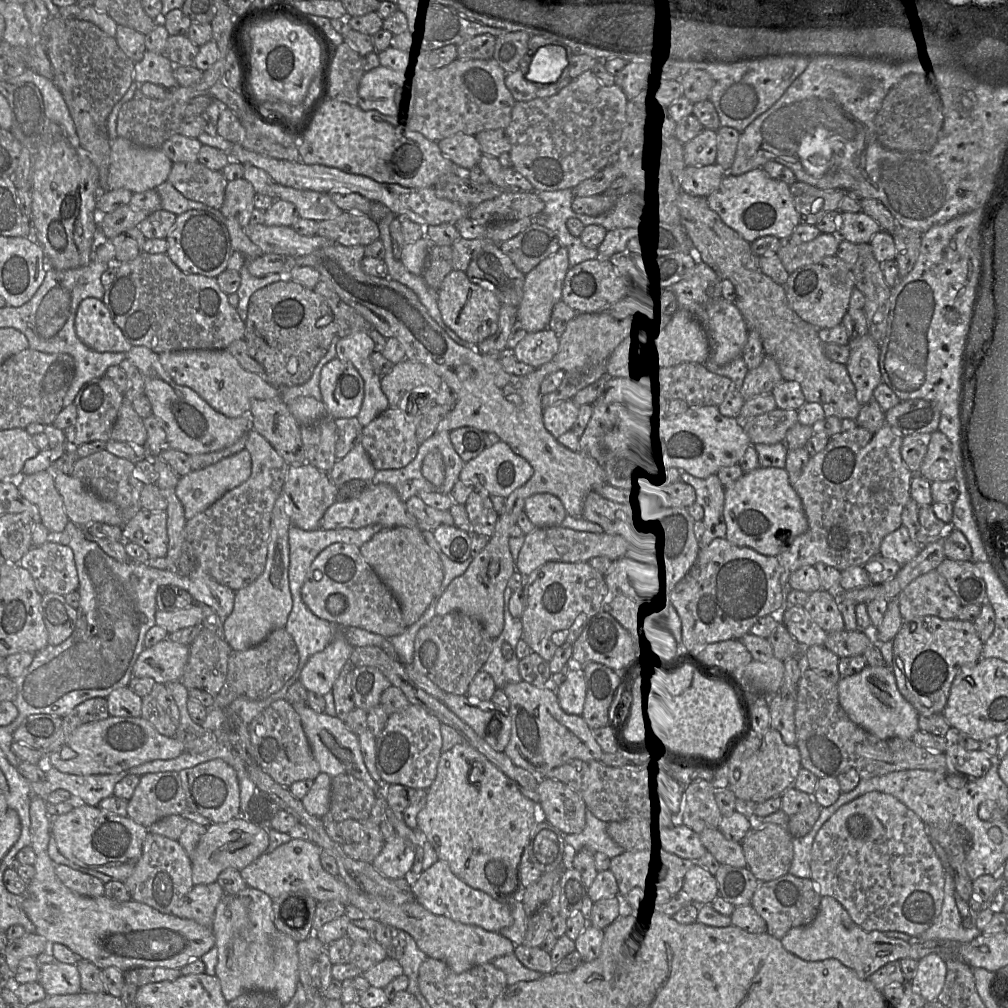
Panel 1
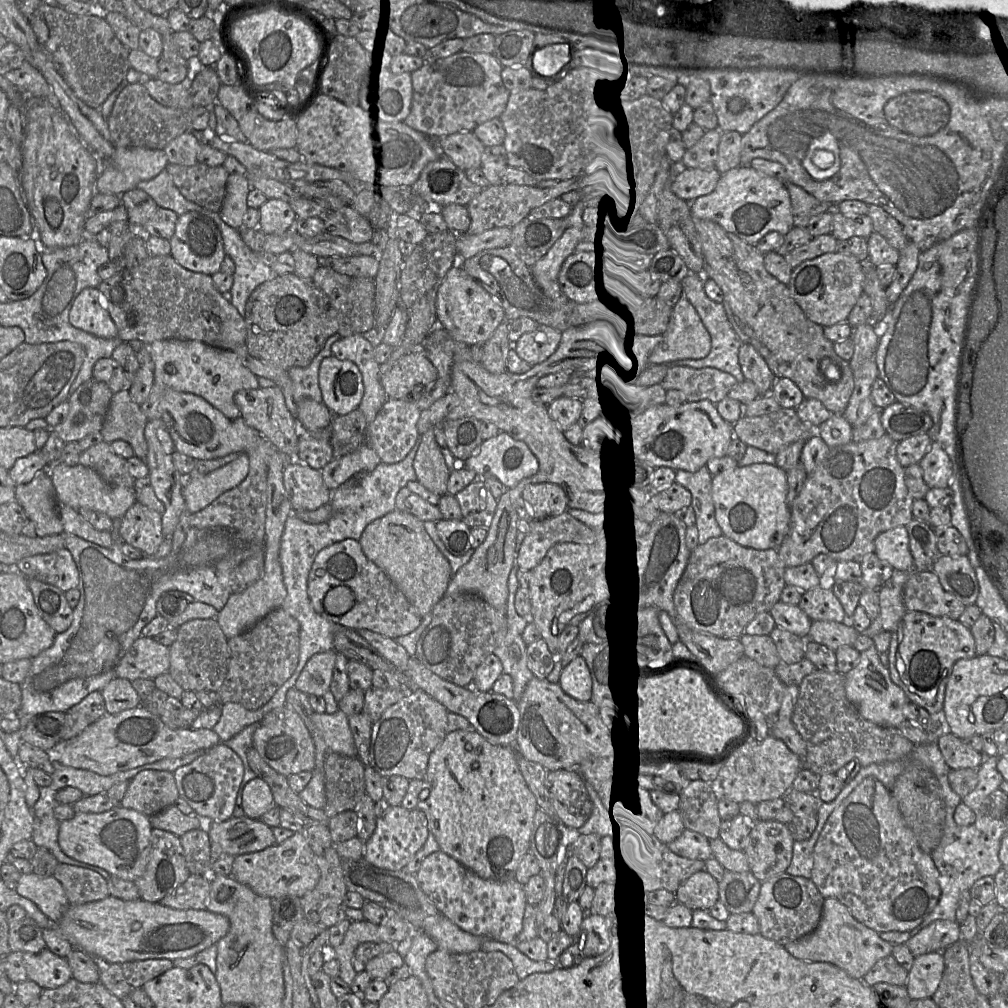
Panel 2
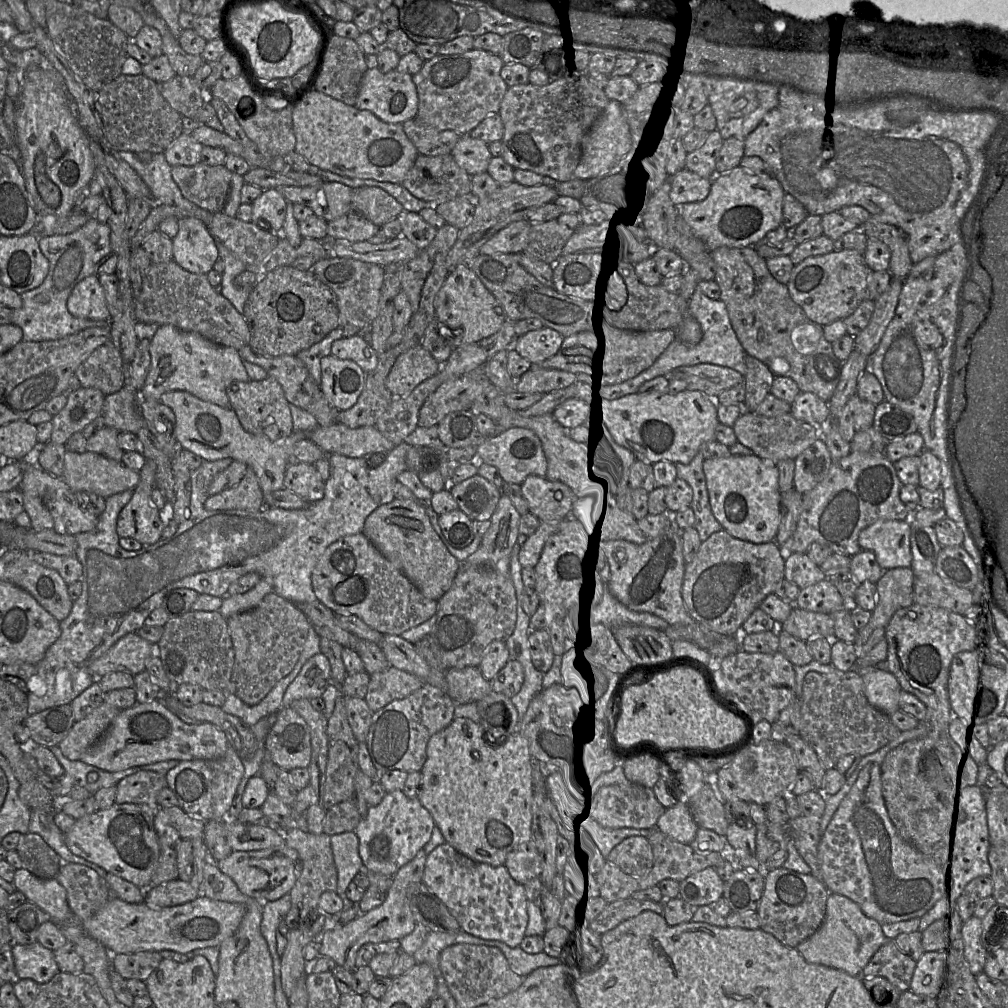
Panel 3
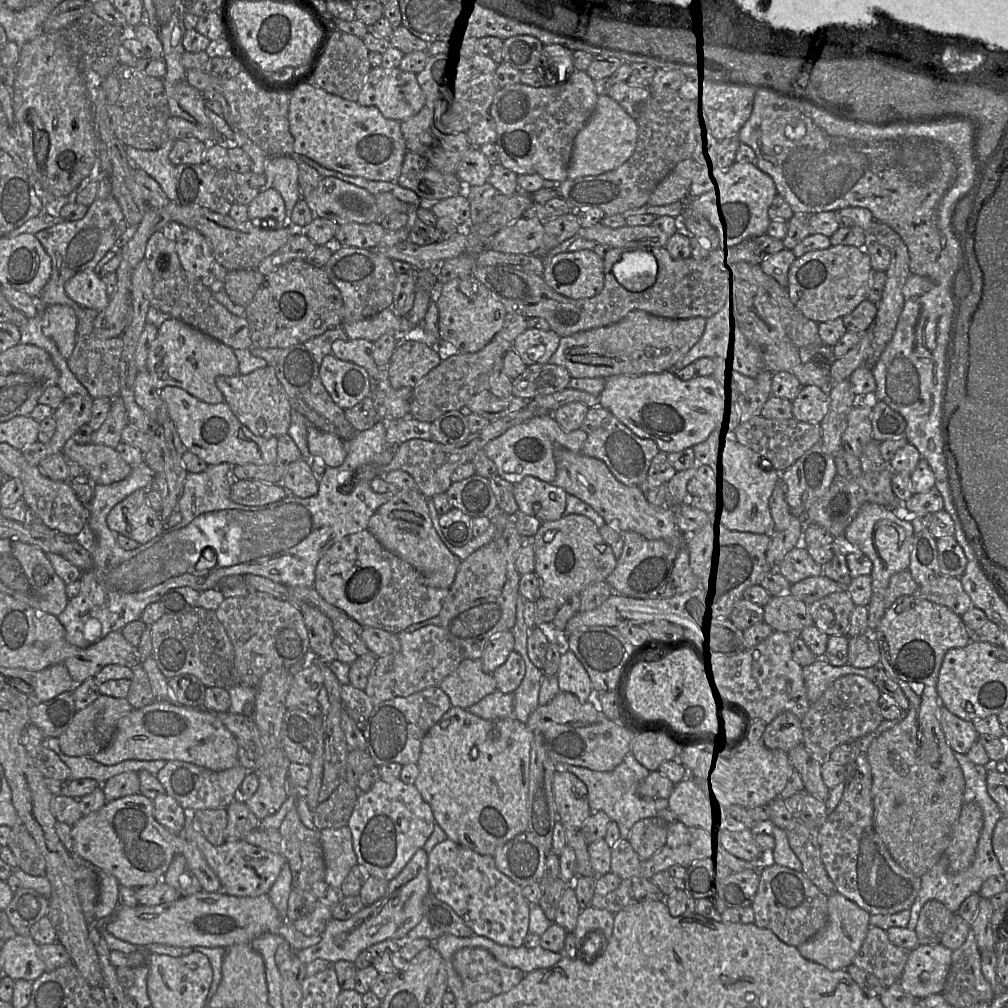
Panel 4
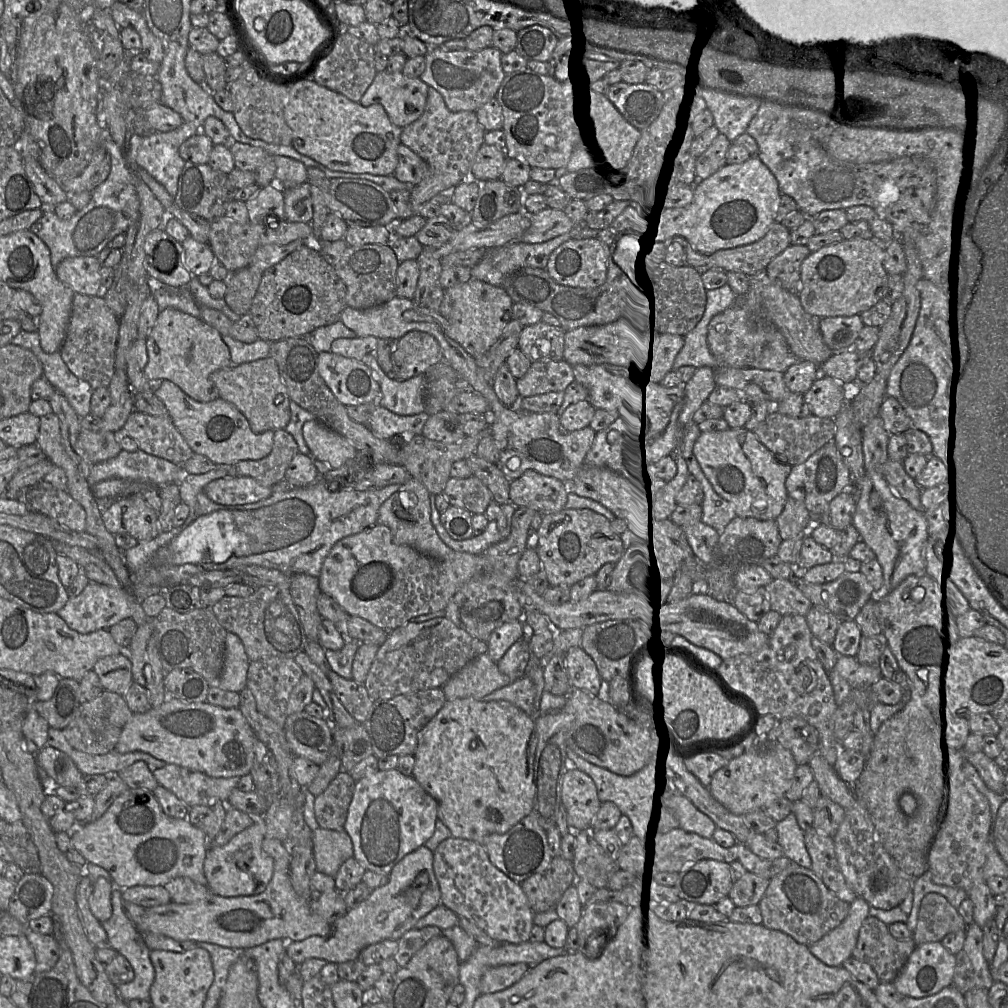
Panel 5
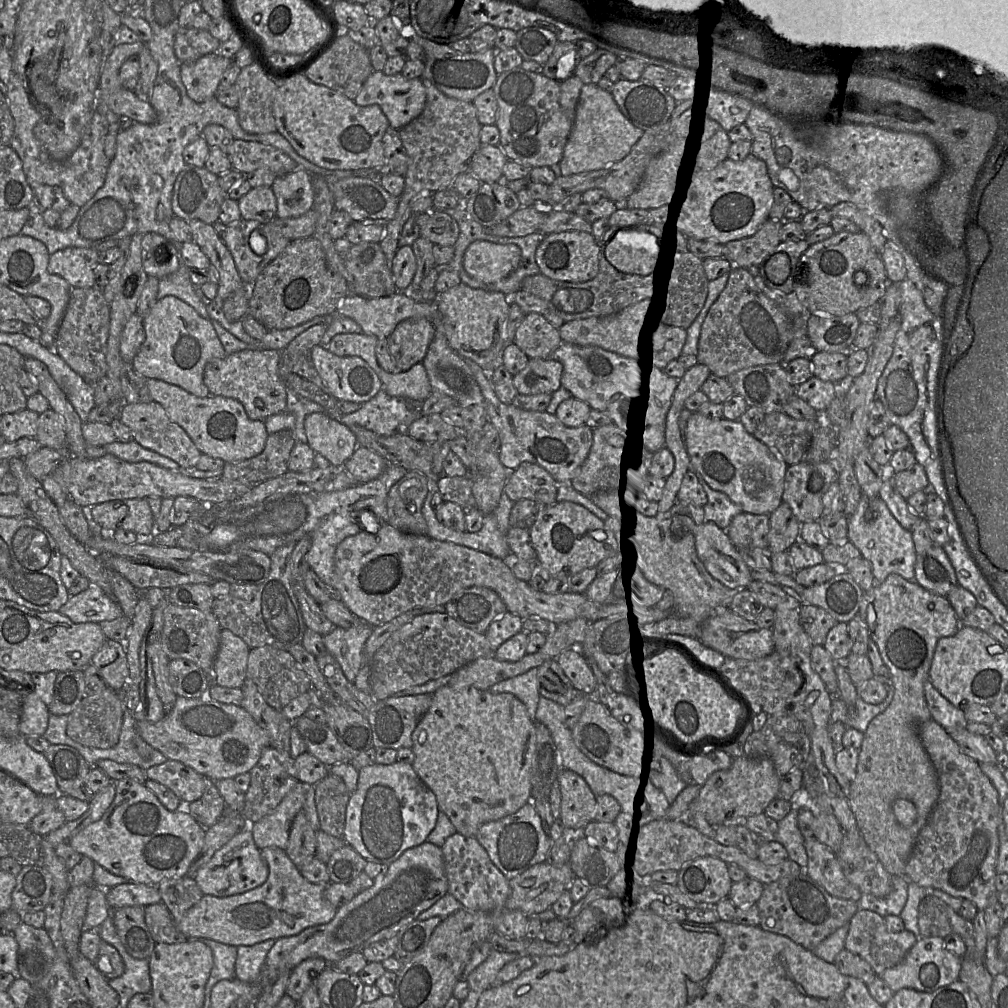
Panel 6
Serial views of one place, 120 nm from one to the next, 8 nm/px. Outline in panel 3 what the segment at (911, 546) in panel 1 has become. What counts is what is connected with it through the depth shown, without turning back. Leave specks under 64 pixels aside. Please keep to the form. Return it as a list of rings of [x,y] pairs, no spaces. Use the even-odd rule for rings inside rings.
[[[878,520],[860,532],[858,543],[863,550],[875,554],[884,571],[910,567],[910,531],[910,520]]]

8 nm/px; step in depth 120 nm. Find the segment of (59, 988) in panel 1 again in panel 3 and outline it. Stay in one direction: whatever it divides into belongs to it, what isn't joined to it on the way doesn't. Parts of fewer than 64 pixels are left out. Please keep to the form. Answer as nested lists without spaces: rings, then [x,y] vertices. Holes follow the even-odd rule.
[[[38,942],[29,945],[13,944],[12,953],[19,979],[32,979],[42,985],[60,972],[54,952]]]

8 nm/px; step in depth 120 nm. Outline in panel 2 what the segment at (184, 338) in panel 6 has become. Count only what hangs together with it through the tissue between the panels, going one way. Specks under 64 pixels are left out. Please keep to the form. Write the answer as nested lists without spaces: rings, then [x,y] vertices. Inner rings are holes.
[[[158,340],[148,346],[148,352],[154,363],[154,381],[147,400],[140,405],[148,420],[161,418],[160,399],[166,390],[192,393],[201,396],[214,408],[218,409],[229,419],[240,416],[240,410],[234,401],[234,395],[239,390],[259,388],[258,377],[242,365],[237,355],[232,350],[211,347],[196,340]]]

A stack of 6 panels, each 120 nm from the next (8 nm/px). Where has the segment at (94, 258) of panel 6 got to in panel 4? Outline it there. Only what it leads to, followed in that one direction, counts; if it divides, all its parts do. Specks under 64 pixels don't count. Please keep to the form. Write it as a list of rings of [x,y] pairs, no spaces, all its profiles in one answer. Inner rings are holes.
[[[86,269],[75,274],[65,283],[66,294],[79,306],[103,311],[108,303],[109,296],[101,277],[94,269]]]

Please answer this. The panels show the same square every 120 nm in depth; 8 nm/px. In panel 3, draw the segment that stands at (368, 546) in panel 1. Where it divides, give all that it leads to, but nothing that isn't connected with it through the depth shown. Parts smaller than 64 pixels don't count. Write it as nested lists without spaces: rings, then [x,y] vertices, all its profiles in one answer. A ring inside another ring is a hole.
[[[395,498],[366,518],[362,533],[426,598],[438,601],[451,588],[460,563],[433,530],[423,503]]]

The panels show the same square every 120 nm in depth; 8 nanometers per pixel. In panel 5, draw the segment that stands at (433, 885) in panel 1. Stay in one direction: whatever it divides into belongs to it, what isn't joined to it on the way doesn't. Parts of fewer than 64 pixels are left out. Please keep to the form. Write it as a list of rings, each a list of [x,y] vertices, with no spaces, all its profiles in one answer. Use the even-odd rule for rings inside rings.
[[[449,837],[433,853],[433,870],[441,891],[441,904],[459,918],[465,918],[501,943],[519,944],[529,940],[534,912],[520,884],[507,877],[489,860],[483,845]]]

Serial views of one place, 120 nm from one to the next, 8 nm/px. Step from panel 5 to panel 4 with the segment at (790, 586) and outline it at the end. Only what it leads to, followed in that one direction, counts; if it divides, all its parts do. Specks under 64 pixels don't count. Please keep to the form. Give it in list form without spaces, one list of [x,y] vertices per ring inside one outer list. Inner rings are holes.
[[[790,593],[771,597],[764,606],[764,622],[774,631],[786,634],[799,634],[805,627],[814,625],[808,605]]]

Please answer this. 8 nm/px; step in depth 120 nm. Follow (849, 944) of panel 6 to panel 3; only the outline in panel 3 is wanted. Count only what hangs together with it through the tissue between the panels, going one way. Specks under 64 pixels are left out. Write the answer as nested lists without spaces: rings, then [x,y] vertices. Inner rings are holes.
[[[893,940],[885,942],[862,970],[861,979],[880,976],[901,992],[909,990],[916,961],[903,953]]]

